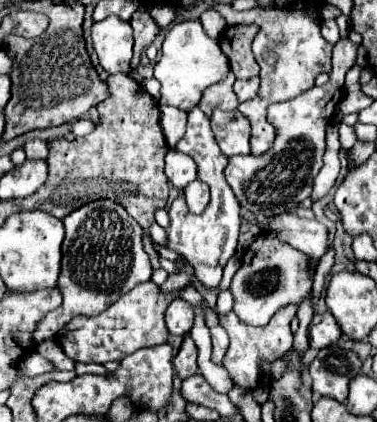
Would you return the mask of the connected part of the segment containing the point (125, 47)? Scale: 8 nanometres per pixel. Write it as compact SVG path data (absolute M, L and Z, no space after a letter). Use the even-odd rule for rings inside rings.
M109 16L93 24L91 38L103 70L111 74L117 74L117 72L127 74L131 70L133 28L129 26L129 22L117 16Z

